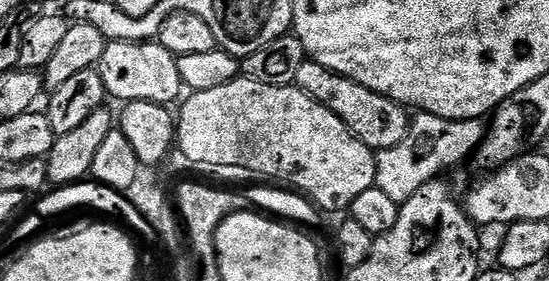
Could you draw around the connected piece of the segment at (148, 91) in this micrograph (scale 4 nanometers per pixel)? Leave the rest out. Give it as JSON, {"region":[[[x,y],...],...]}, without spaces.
{"region":[[[157,40],[107,41],[102,62],[96,68],[104,79],[107,94],[113,100],[115,97],[118,103],[139,101],[160,103],[170,107],[173,106],[173,101],[177,102],[184,93],[178,58],[168,52],[163,45],[159,45]]]}

